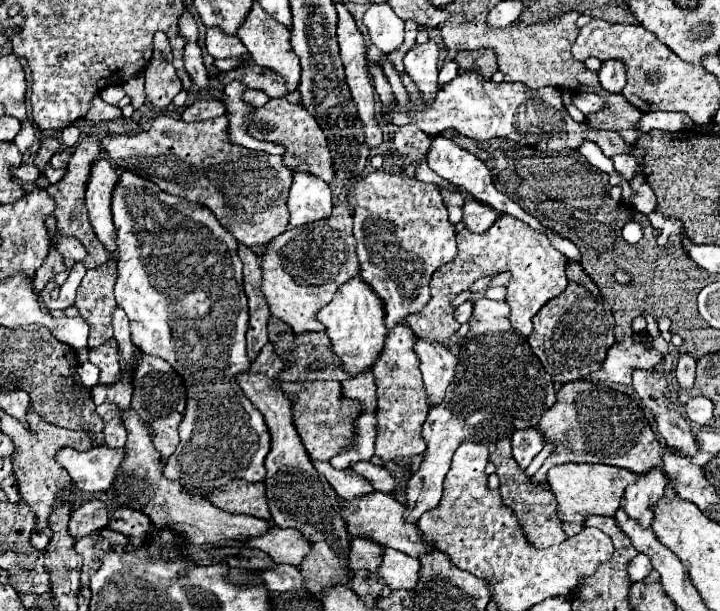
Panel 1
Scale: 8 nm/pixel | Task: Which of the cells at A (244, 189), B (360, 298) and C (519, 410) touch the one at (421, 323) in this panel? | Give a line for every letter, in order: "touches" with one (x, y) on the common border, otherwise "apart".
A: apart
B: apart
C: touches (510, 321)

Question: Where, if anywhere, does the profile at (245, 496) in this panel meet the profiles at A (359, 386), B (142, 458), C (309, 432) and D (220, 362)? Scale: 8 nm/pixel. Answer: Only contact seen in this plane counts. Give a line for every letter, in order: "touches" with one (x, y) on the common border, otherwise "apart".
A: apart
B: touches (236, 513)
C: apart
D: touches (232, 479)

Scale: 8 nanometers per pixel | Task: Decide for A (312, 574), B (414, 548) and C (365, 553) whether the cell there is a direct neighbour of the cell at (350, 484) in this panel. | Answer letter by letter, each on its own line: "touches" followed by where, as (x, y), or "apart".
A: touches (325, 479)
B: touches (357, 496)
C: apart

